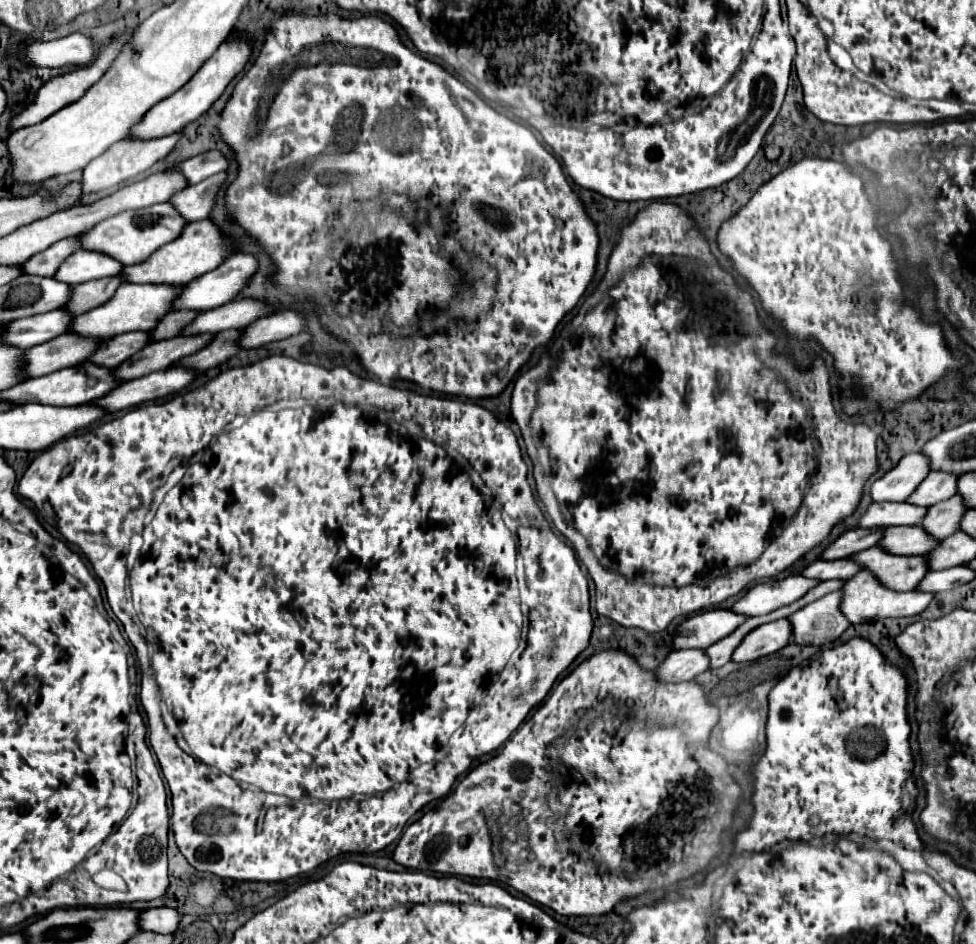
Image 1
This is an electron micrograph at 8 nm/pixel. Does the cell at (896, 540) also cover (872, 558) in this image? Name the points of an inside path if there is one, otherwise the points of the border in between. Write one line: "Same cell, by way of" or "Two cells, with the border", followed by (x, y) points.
Two cells, with the border (877, 545), (880, 547), (880, 550), (885, 550), (888, 554), (891, 555), (900, 555), (901, 557), (922, 555)

